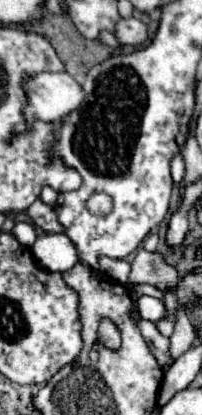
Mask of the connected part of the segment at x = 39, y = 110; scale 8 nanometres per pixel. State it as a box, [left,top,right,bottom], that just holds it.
[22,72,84,126]

